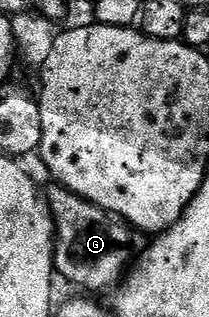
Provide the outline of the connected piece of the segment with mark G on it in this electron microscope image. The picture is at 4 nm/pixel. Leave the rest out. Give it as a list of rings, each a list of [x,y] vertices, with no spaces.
[[[53,185],[50,191],[46,190],[44,192],[45,202],[49,205],[49,212],[53,215],[53,226],[55,228],[55,242],[53,244],[53,270],[58,276],[61,275],[70,283],[73,287],[78,287],[78,292],[81,293],[93,293],[89,291],[109,291],[112,292],[117,284],[120,284],[124,280],[127,272],[130,270],[131,264],[135,259],[135,251],[133,255],[133,239],[129,234],[131,234],[130,228],[126,226],[124,222],[118,221],[114,216],[110,215],[108,211],[104,211],[101,207],[95,206],[91,201],[87,201],[83,197],[79,197],[75,193],[71,193],[65,187],[60,185]]]

